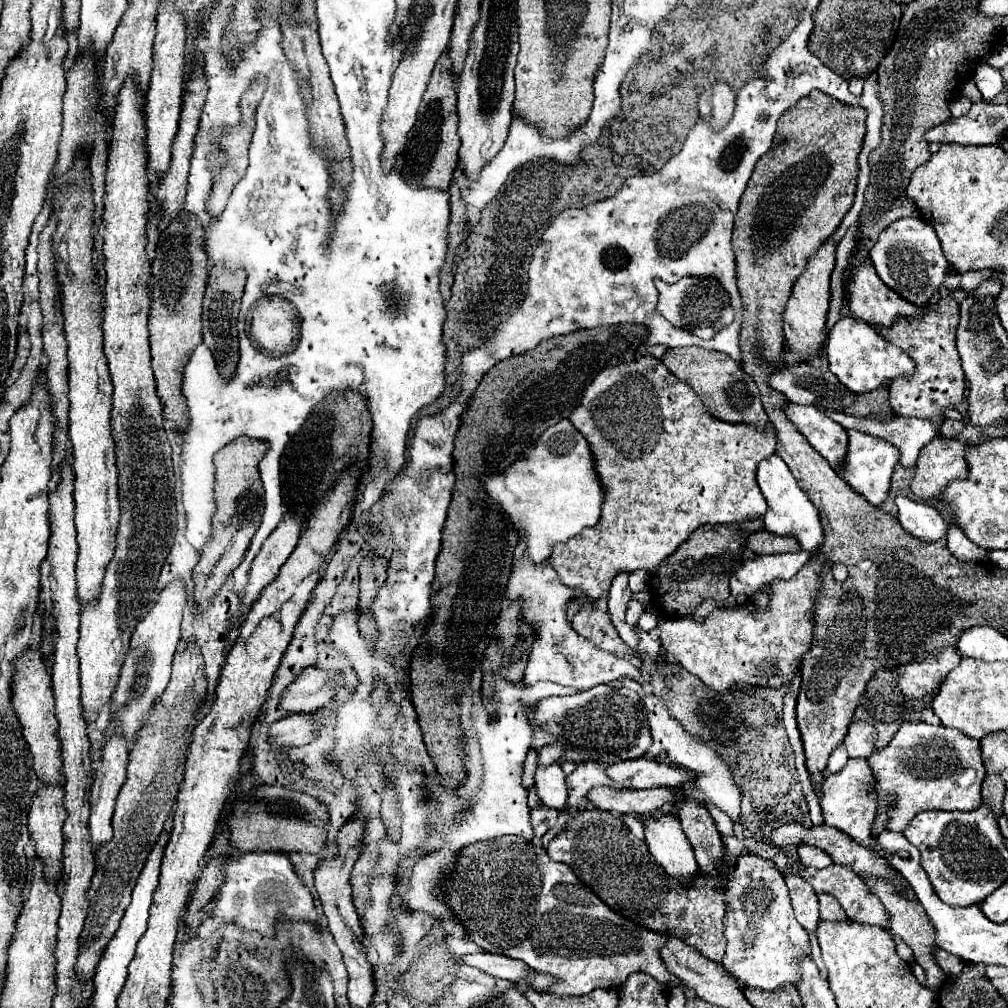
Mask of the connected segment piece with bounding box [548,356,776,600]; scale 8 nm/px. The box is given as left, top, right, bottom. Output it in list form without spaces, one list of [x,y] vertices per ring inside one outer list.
[[[642,356],[640,360],[634,360],[634,362],[624,364],[624,366],[604,368],[594,378],[594,382],[584,390],[580,406],[570,414],[570,422],[588,440],[592,456],[594,456],[594,466],[596,466],[596,472],[598,472],[598,478],[600,478],[602,490],[604,490],[604,506],[602,506],[602,516],[600,516],[602,524],[598,522],[592,528],[584,528],[578,536],[574,536],[566,542],[554,544],[552,556],[548,558],[548,562],[552,564],[552,568],[558,572],[560,580],[566,586],[584,590],[584,594],[592,600],[608,596],[610,584],[620,570],[632,572],[632,570],[642,568],[642,570],[652,574],[652,570],[656,570],[656,566],[660,566],[660,562],[664,558],[668,558],[672,554],[672,550],[676,550],[676,546],[680,546],[680,542],[686,542],[688,536],[692,534],[692,530],[696,530],[698,526],[702,526],[702,524],[736,524],[736,522],[744,522],[744,520],[754,520],[756,516],[764,516],[766,510],[768,510],[766,498],[762,498],[762,492],[756,484],[756,468],[758,468],[760,460],[774,454],[774,446],[776,446],[774,426],[768,422],[764,428],[758,428],[758,426],[752,426],[752,424],[750,426],[748,424],[730,424],[730,422],[722,422],[722,420],[714,418],[712,414],[708,414],[704,410],[700,398],[696,398],[696,392],[688,384],[680,382],[672,372],[668,372],[666,366],[654,356]]]

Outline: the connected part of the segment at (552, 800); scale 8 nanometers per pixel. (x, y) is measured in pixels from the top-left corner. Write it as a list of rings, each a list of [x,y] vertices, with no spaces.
[[[552,764],[546,768],[538,766],[534,778],[536,778],[536,792],[538,792],[538,798],[542,800],[542,804],[560,812],[568,800],[566,776],[564,776],[562,768],[558,764]]]

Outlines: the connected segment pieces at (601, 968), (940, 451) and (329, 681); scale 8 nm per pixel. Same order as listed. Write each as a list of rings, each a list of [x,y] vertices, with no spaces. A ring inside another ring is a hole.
[[[502,836],[464,846],[456,854],[454,866],[444,872],[440,892],[446,906],[466,928],[468,942],[478,944],[486,952],[522,960],[540,974],[554,976],[556,984],[548,988],[548,994],[584,996],[596,988],[618,988],[624,984],[630,972],[640,970],[652,974],[666,986],[680,986],[680,982],[676,982],[676,978],[664,970],[664,962],[656,958],[656,942],[664,942],[664,938],[668,938],[666,934],[644,930],[610,910],[592,890],[580,884],[568,864],[552,862],[546,850],[530,840]]]
[[[936,436],[928,442],[916,462],[916,476],[912,480],[912,492],[918,498],[930,498],[940,502],[940,490],[952,480],[964,474],[964,442]]]
[[[308,666],[304,668],[292,682],[290,686],[284,690],[284,694],[280,696],[280,708],[290,712],[290,714],[312,714],[316,712],[318,708],[326,706],[330,702],[330,698],[334,696],[334,678],[338,674],[328,674],[324,670],[318,670],[314,666]]]

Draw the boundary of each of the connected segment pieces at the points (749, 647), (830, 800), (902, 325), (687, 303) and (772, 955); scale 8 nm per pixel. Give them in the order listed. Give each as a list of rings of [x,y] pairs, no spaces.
[[[812,554],[808,564],[794,578],[774,580],[768,588],[768,608],[718,608],[702,622],[696,622],[692,616],[662,620],[658,624],[662,646],[682,668],[698,676],[718,694],[724,694],[736,684],[768,688],[788,684],[800,672],[802,658],[812,644],[812,606],[820,594],[820,572],[826,562],[828,558],[824,554]]]
[[[850,758],[848,764],[840,772],[826,776],[820,790],[822,790],[820,808],[824,814],[824,824],[842,830],[852,840],[856,840],[864,848],[874,850],[878,856],[882,856],[886,860],[888,854],[882,850],[882,846],[878,844],[878,836],[874,834],[878,800],[876,800],[876,792],[872,786],[872,772],[868,770],[868,762],[864,758]]]
[[[942,298],[934,306],[930,306],[930,304],[924,304],[924,306],[928,306],[928,314],[924,314],[924,318],[918,318],[916,322],[908,322],[908,318],[900,318],[900,322],[896,322],[896,326],[892,326],[892,330],[880,330],[880,334],[888,342],[900,346],[908,356],[912,356],[916,360],[916,374],[912,378],[898,378],[896,382],[892,382],[888,402],[890,402],[890,408],[894,410],[896,416],[918,416],[918,418],[924,418],[924,420],[932,420],[936,424],[942,424],[944,422],[942,410],[944,408],[954,408],[954,404],[962,402],[964,386],[966,386],[964,372],[960,368],[960,356],[958,356],[956,342],[954,342],[960,312],[958,312],[958,304],[956,304],[954,298]]]
[[[684,276],[676,284],[666,284],[662,280],[656,280],[656,288],[660,292],[660,300],[656,310],[676,328],[684,328],[692,332],[698,338],[710,340],[718,330],[734,322],[734,310],[730,306],[730,296],[722,288],[722,284],[712,278],[696,278],[696,276]]]
[[[744,854],[738,860],[726,890],[726,956],[722,966],[742,988],[754,986],[762,990],[776,990],[788,984],[796,986],[802,978],[800,962],[810,956],[808,932],[794,916],[788,888],[776,866],[762,856],[750,858],[756,864],[748,864],[748,854]]]

